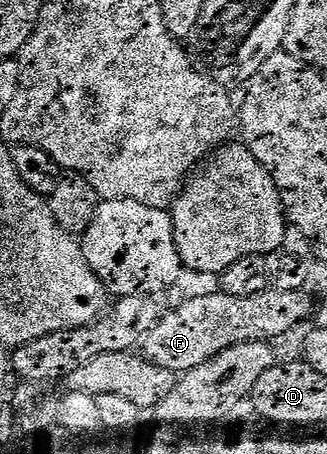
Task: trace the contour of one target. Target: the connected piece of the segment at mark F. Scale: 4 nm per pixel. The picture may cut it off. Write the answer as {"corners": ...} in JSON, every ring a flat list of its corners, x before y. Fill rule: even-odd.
{"corners":[[269,287,255,295,234,296,212,291,191,297,176,309,168,308,162,319,146,333,141,342,142,356,157,363,157,367,165,367,165,371,182,375,234,345,254,341,278,342,278,337,293,332,306,321,308,324,307,292,306,288,277,291]]}

